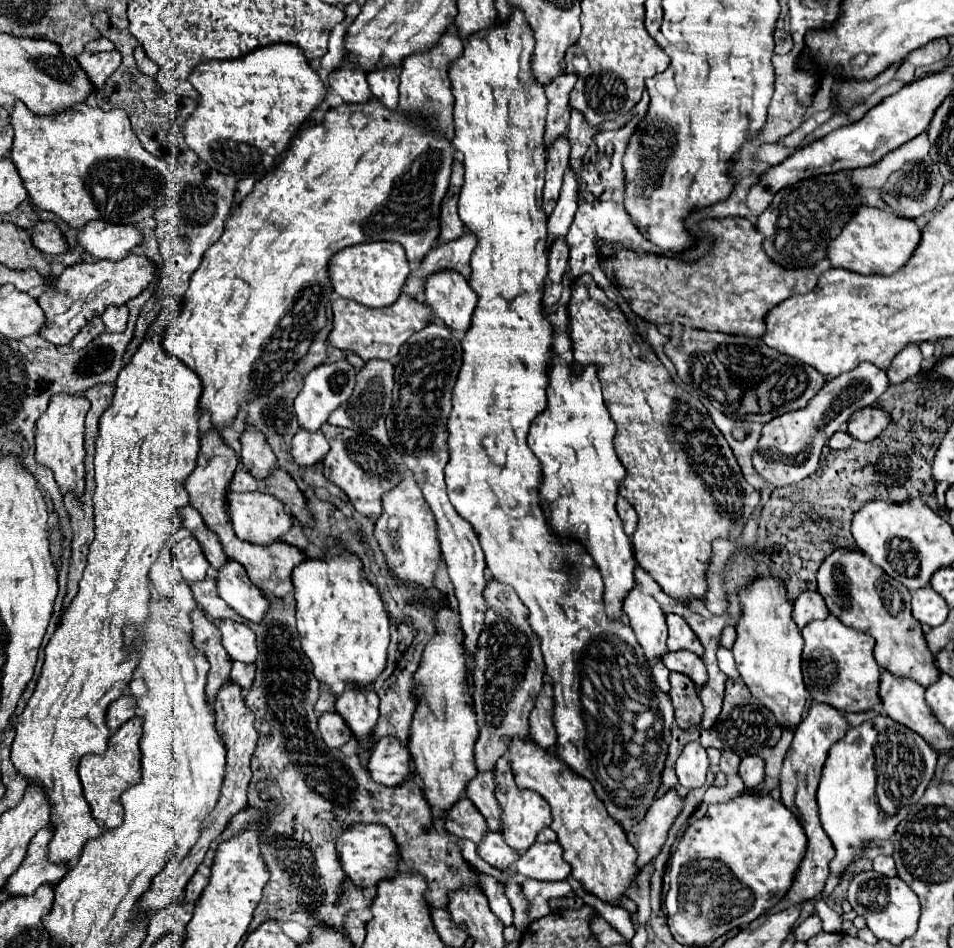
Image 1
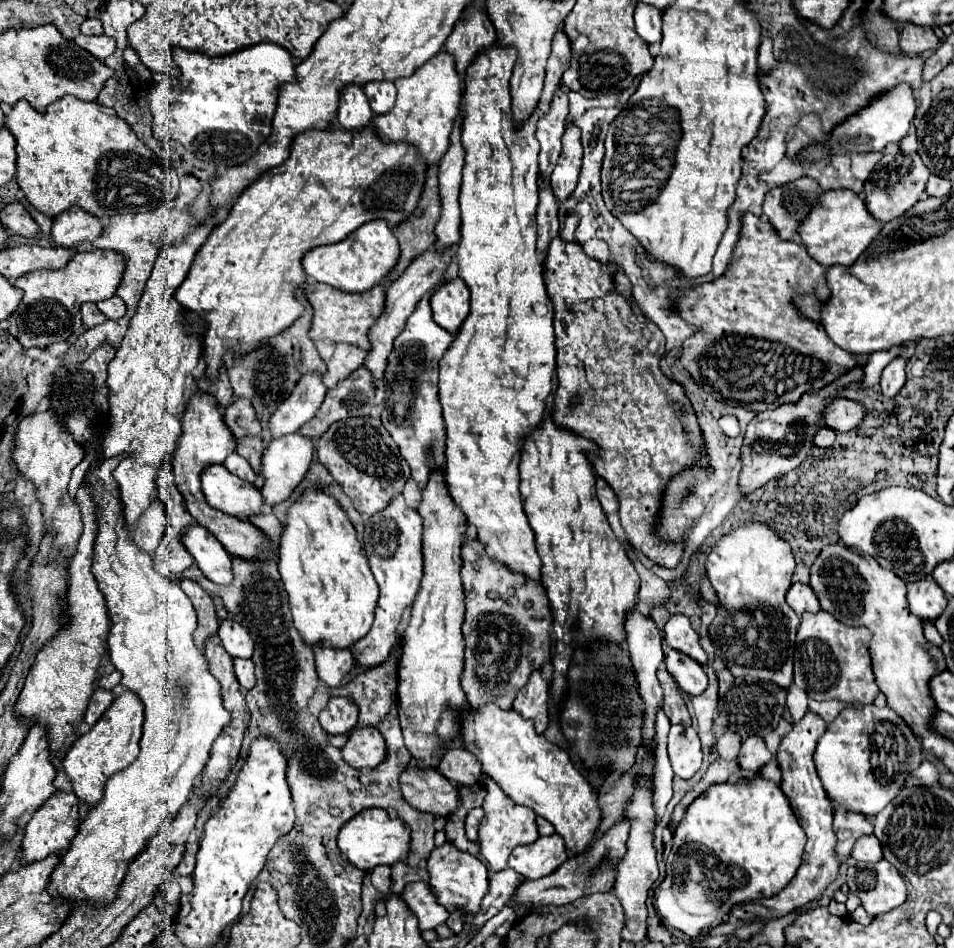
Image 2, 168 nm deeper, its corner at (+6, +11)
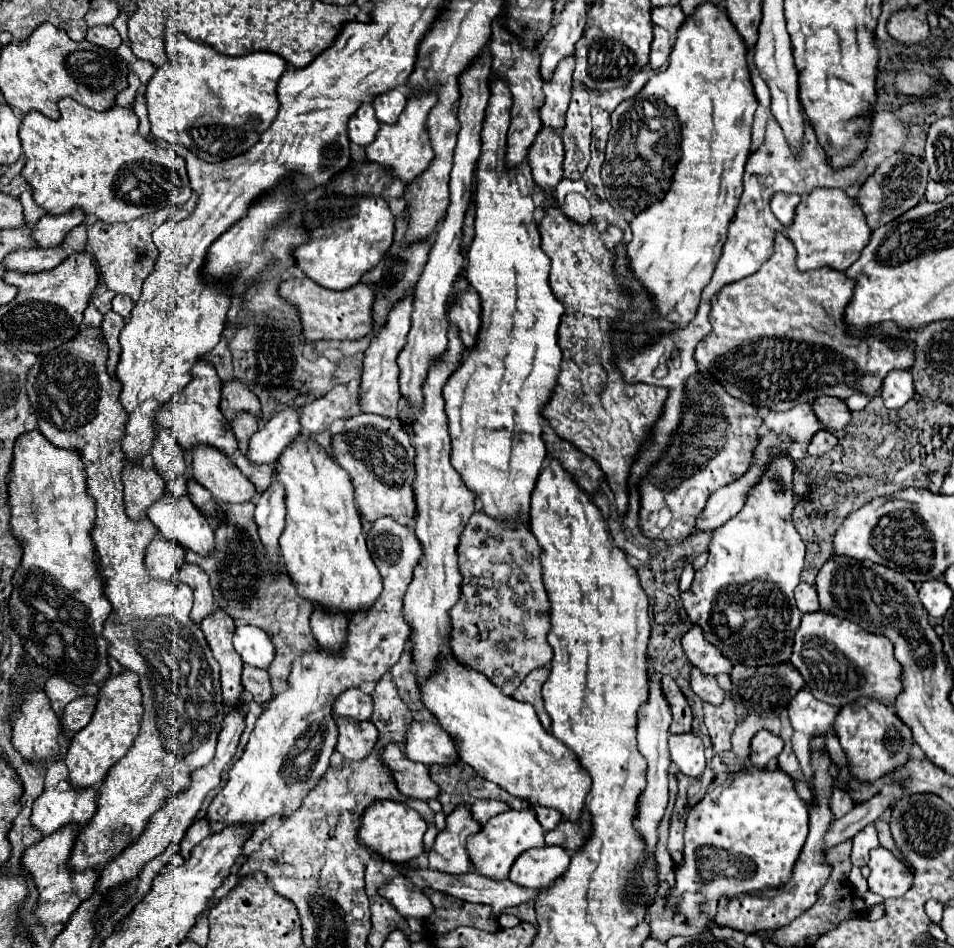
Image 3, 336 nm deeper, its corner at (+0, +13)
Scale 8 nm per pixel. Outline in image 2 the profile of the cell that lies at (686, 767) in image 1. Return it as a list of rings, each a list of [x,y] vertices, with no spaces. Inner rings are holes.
[[[674,724],[668,734],[668,756],[672,770],[680,778],[692,778],[702,764],[702,748],[696,730]]]

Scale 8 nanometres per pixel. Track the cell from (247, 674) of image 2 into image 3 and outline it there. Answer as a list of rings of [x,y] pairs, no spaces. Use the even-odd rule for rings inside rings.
[[[244,666],[244,670],[242,670],[242,686],[252,696],[252,700],[258,702],[258,704],[266,704],[274,696],[268,672],[258,670],[254,666]]]

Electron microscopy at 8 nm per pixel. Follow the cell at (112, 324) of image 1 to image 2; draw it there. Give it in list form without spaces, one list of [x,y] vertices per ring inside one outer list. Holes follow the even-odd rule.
[[[112,296],[112,298],[104,300],[104,302],[98,302],[96,306],[98,306],[98,310],[100,310],[106,318],[110,318],[110,320],[118,320],[118,318],[122,318],[124,312],[126,312],[124,300],[120,300],[120,296]]]

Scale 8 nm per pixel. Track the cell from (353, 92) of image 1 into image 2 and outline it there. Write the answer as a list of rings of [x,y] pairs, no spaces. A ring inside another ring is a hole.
[[[348,84],[348,88],[340,90],[340,108],[338,122],[348,130],[362,130],[370,124],[372,108],[368,104],[366,94],[358,84]]]

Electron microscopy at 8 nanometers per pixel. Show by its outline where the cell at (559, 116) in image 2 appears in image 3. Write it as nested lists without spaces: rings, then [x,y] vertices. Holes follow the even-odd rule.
[[[574,56],[564,58],[554,70],[554,74],[544,80],[544,104],[540,108],[540,120],[544,126],[550,126],[554,130],[564,128],[566,110],[570,104],[570,90],[572,90],[572,72],[574,72]]]

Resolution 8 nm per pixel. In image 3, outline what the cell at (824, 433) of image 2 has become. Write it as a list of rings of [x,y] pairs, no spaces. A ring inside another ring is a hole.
[[[820,430],[820,432],[816,432],[814,438],[812,438],[812,442],[810,442],[810,446],[808,446],[808,454],[810,454],[810,456],[822,456],[822,454],[830,452],[836,444],[838,444],[838,440],[836,440],[834,434],[830,434],[828,430]]]

